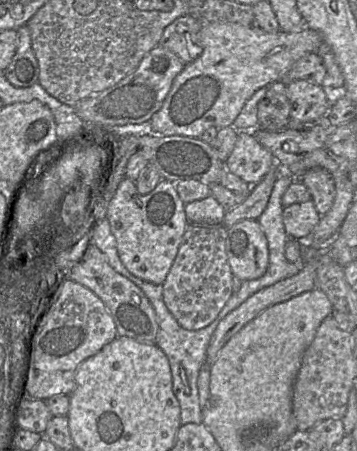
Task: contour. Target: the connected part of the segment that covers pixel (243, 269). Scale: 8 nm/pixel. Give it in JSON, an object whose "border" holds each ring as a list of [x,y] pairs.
{"border":[[[244,219],[227,229],[226,254],[233,276],[239,280],[254,280],[264,275],[268,245],[257,220]]]}

